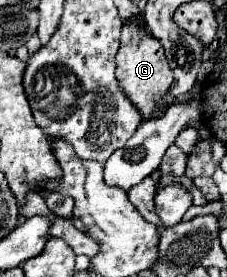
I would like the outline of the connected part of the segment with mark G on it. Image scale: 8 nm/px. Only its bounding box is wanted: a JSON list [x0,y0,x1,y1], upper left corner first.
[115,17,173,119]

